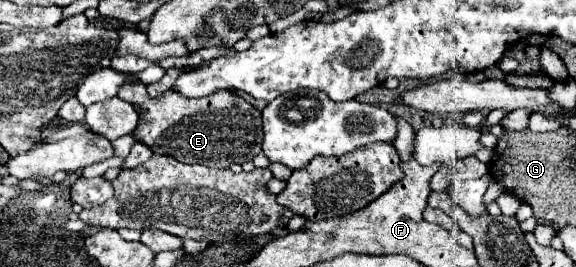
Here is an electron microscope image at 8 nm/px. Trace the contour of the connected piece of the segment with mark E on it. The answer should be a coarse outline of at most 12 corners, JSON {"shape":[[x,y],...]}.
{"shape":[[132,79],[154,153],[230,167],[262,151],[262,111],[232,91],[152,99]]}

